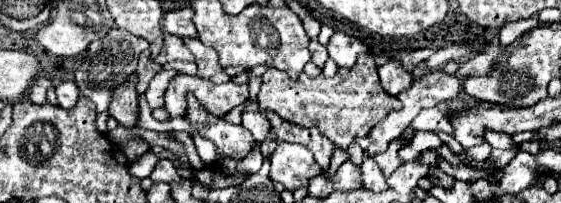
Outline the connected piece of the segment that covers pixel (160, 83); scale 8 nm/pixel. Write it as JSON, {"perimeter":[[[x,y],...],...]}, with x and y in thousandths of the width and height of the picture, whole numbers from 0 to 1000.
{"perimeter":[[[285,350],[285,360],[267,399],[267,419],[264,419],[260,458],[257,458],[257,478],[260,478],[267,537],[278,537],[278,527],[289,527],[289,517],[292,517],[292,448],[296,448],[296,429],[299,429],[299,409],[303,409],[303,389],[307,389],[310,369],[317,369],[317,360],[314,360],[314,350]]]}

